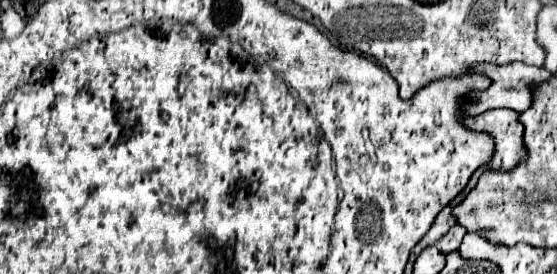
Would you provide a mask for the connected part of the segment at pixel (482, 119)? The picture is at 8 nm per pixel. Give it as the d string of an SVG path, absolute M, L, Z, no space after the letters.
M506 108L488 110L472 118L468 124L472 124L472 128L484 128L484 132L492 132L496 140L496 156L486 166L486 170L510 172L528 158L528 148L524 144L524 126L518 112Z

